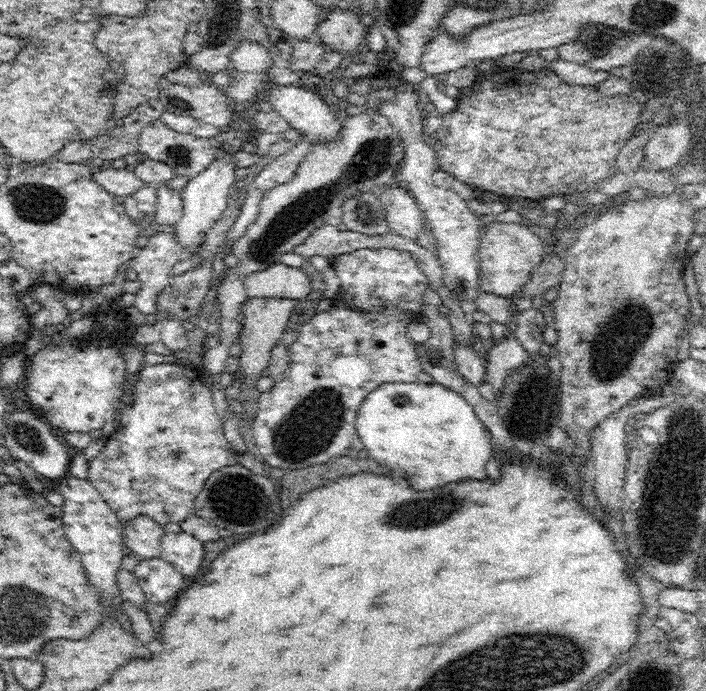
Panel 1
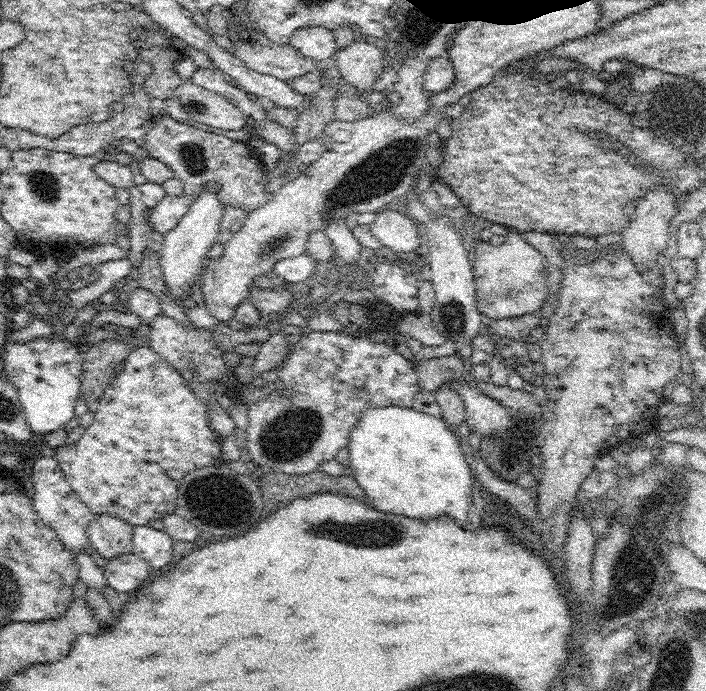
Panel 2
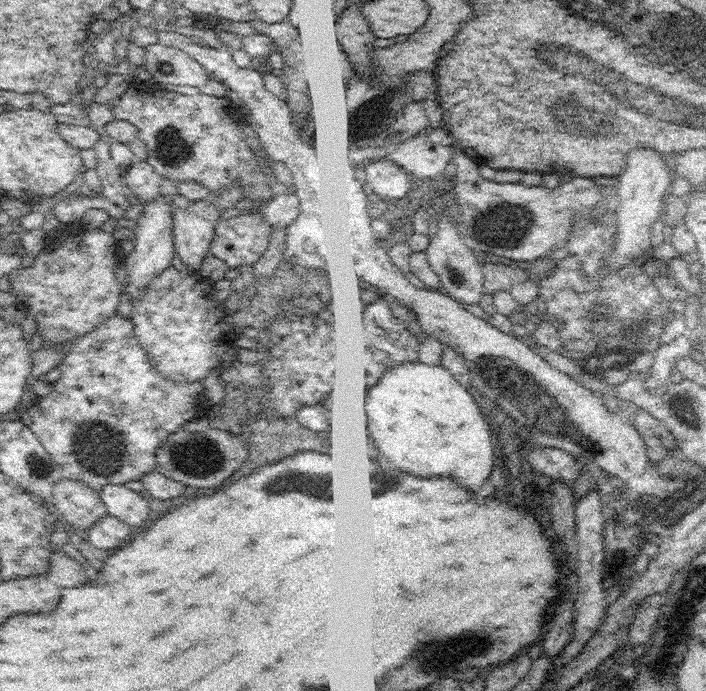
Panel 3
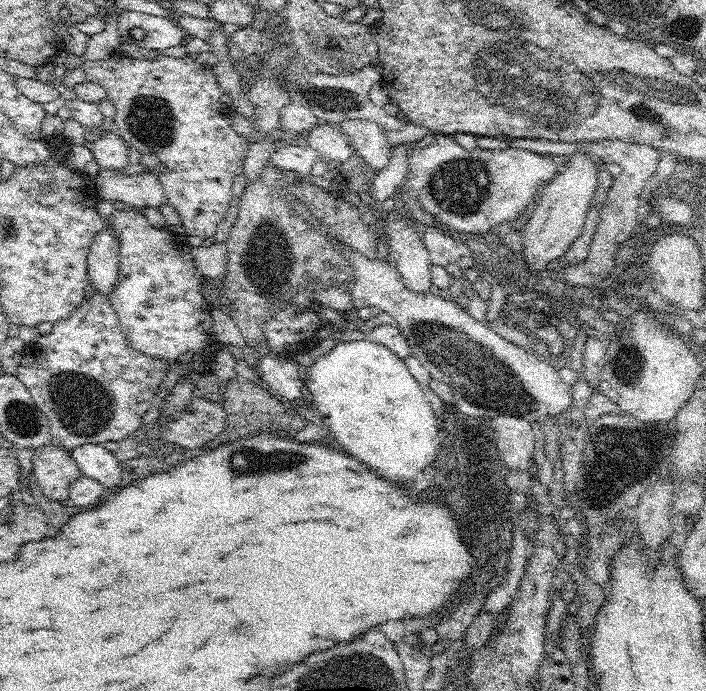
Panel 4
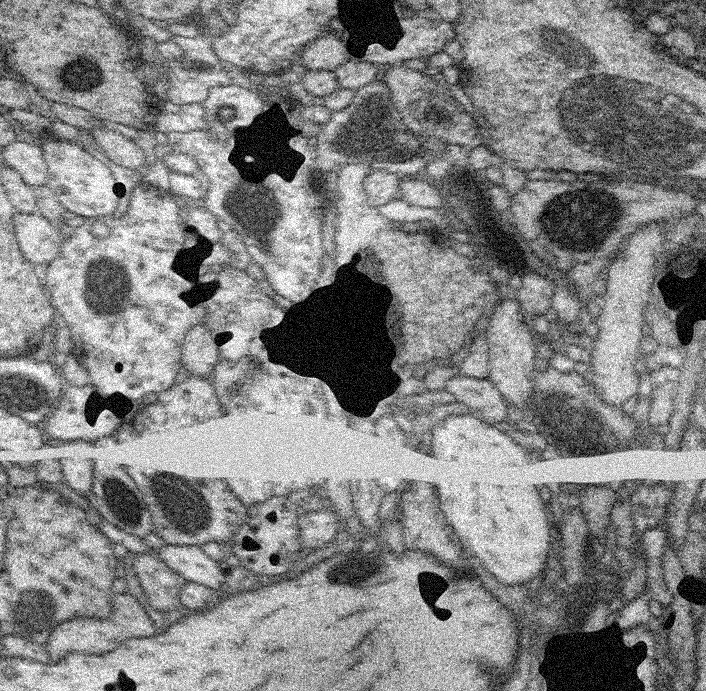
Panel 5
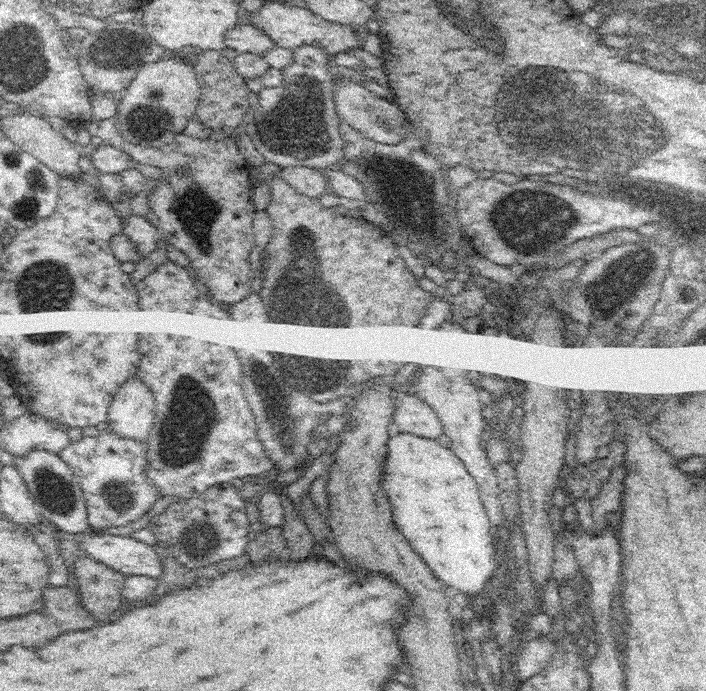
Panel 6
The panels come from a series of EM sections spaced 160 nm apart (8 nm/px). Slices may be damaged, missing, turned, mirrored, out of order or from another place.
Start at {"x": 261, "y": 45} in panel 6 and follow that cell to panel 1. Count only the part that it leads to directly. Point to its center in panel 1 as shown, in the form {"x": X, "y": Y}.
{"x": 299, "y": 16}

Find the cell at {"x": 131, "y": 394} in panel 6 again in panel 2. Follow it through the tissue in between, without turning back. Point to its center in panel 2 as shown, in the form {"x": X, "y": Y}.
{"x": 182, "y": 254}

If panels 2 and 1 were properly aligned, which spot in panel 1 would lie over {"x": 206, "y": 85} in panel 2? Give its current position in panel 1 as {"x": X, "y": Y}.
{"x": 189, "y": 85}

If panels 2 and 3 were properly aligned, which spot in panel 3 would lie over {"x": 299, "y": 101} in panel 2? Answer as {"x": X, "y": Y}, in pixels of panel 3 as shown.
{"x": 265, "y": 54}

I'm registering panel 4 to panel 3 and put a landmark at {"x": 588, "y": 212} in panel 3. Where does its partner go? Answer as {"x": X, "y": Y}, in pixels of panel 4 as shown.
{"x": 534, "y": 181}

